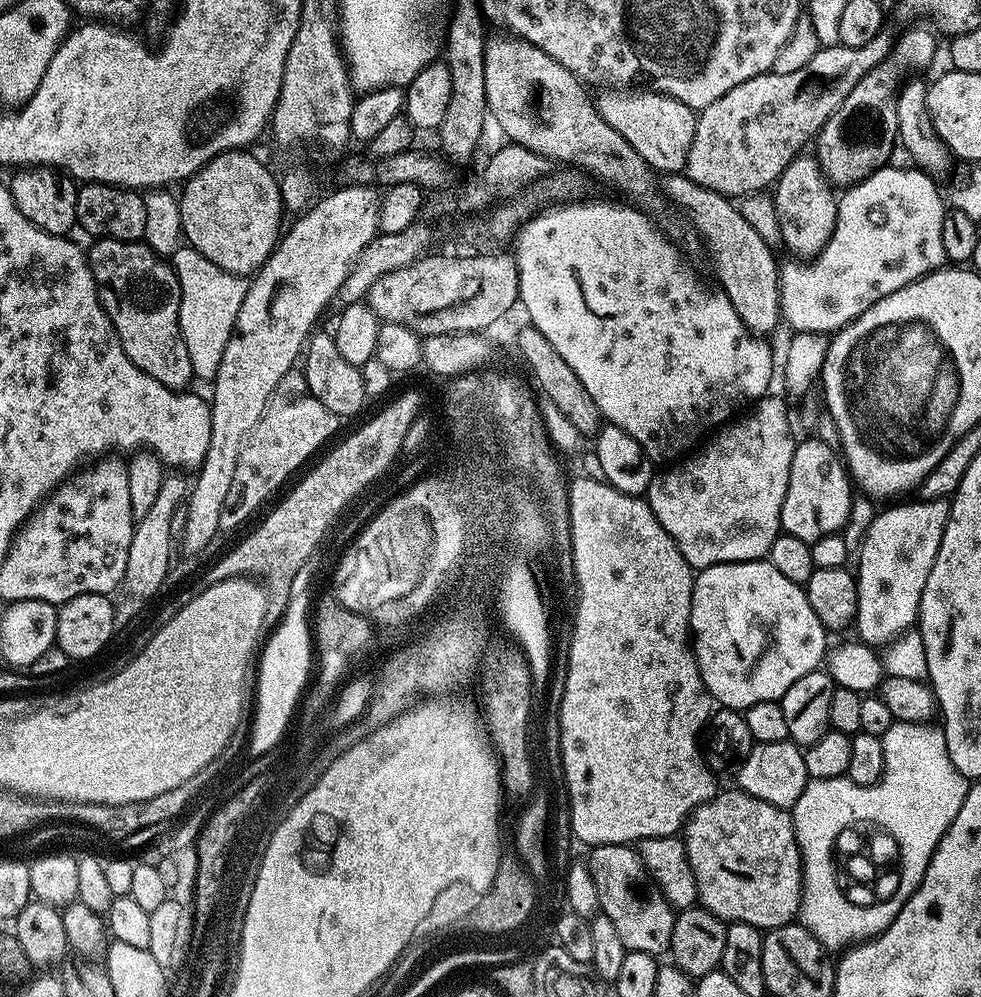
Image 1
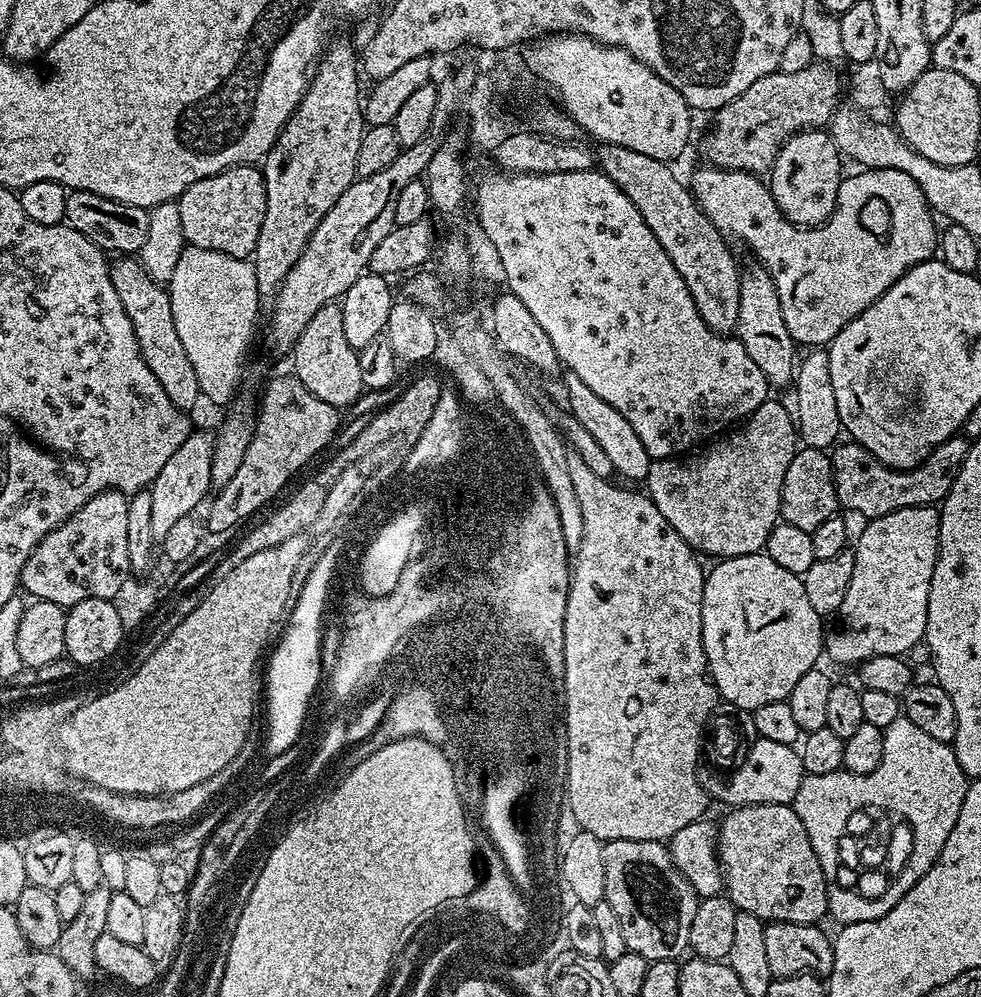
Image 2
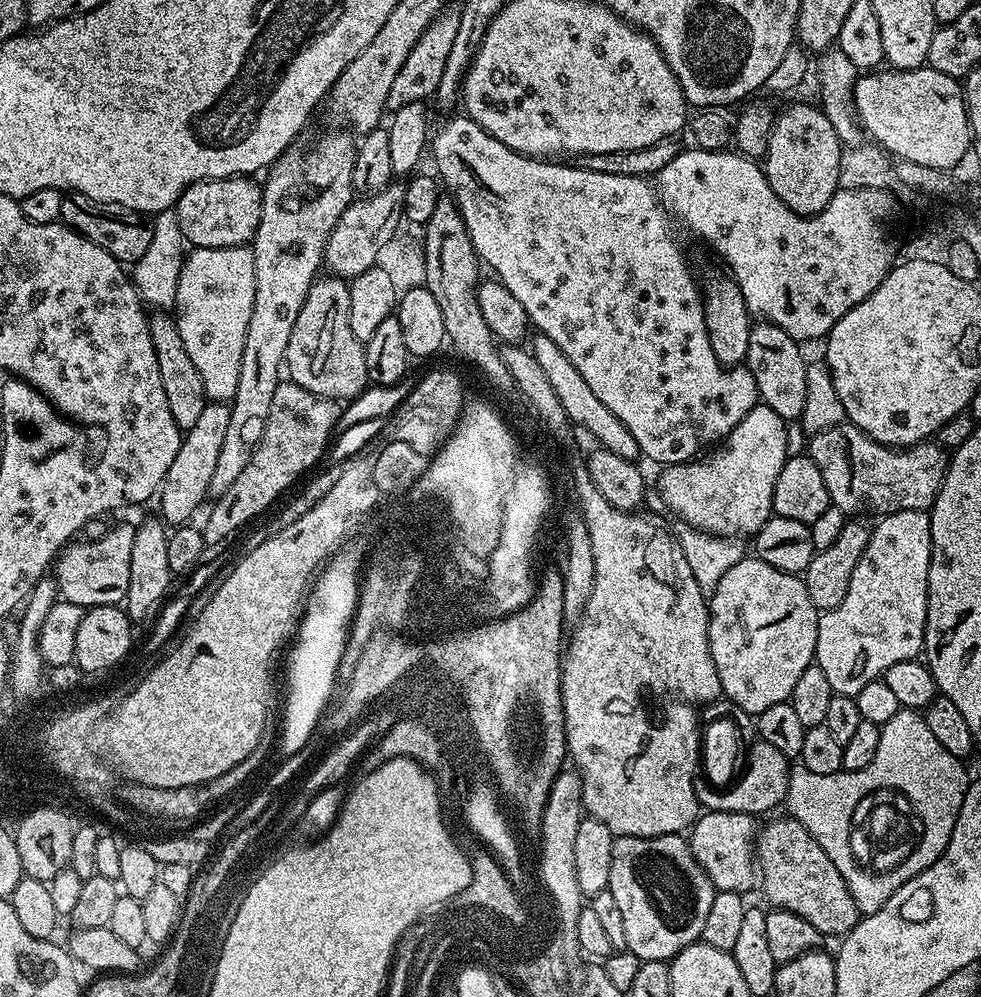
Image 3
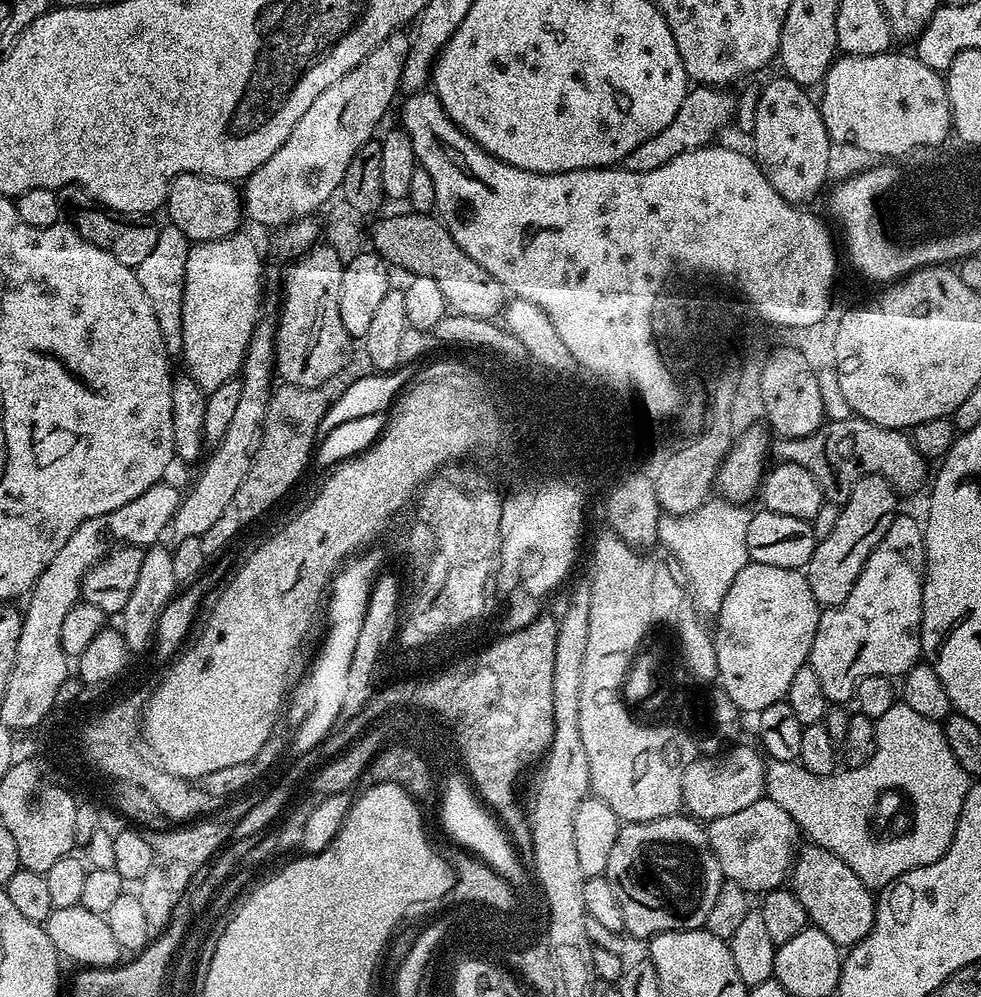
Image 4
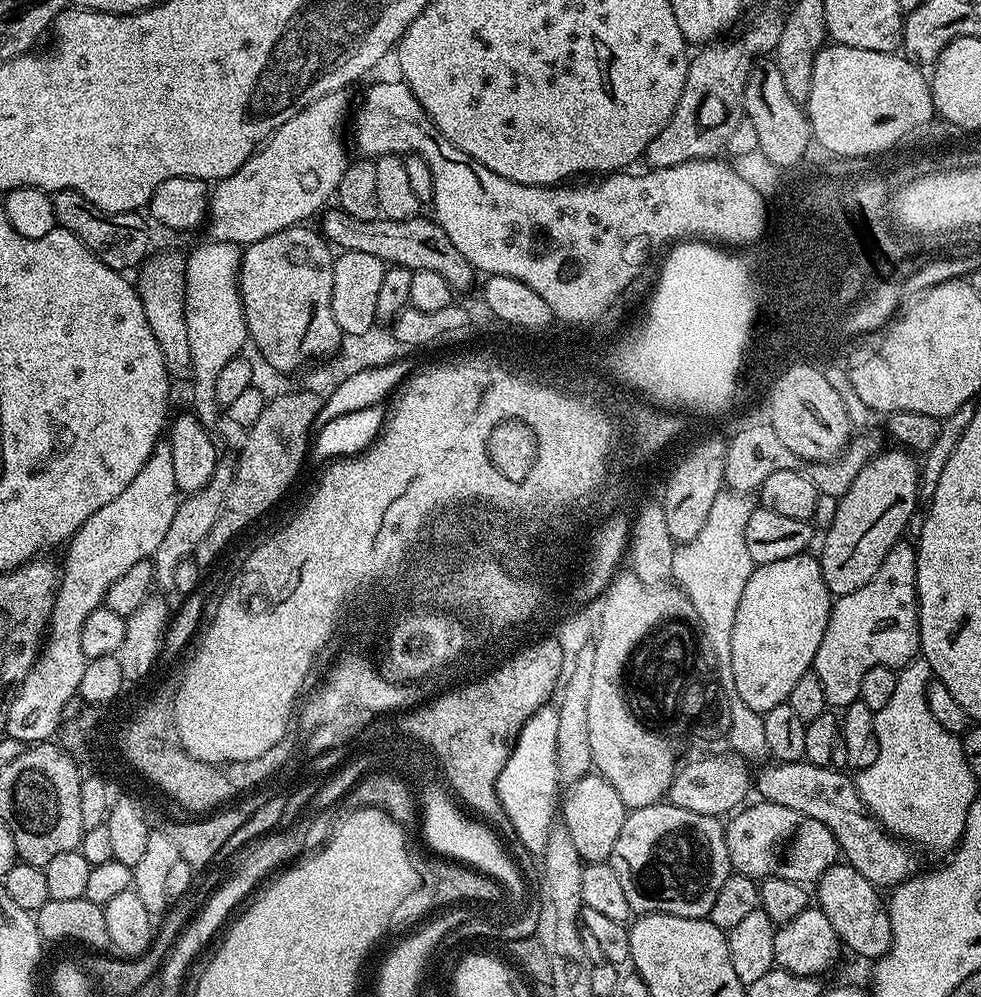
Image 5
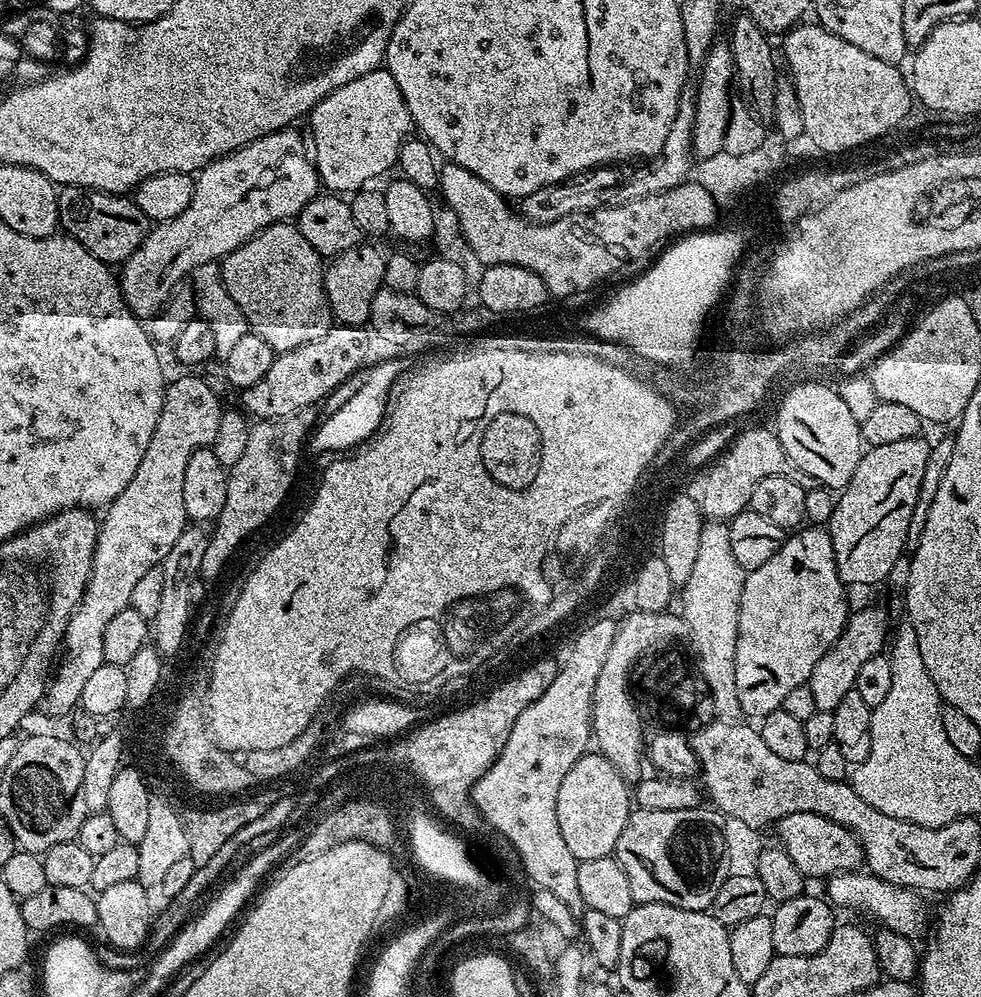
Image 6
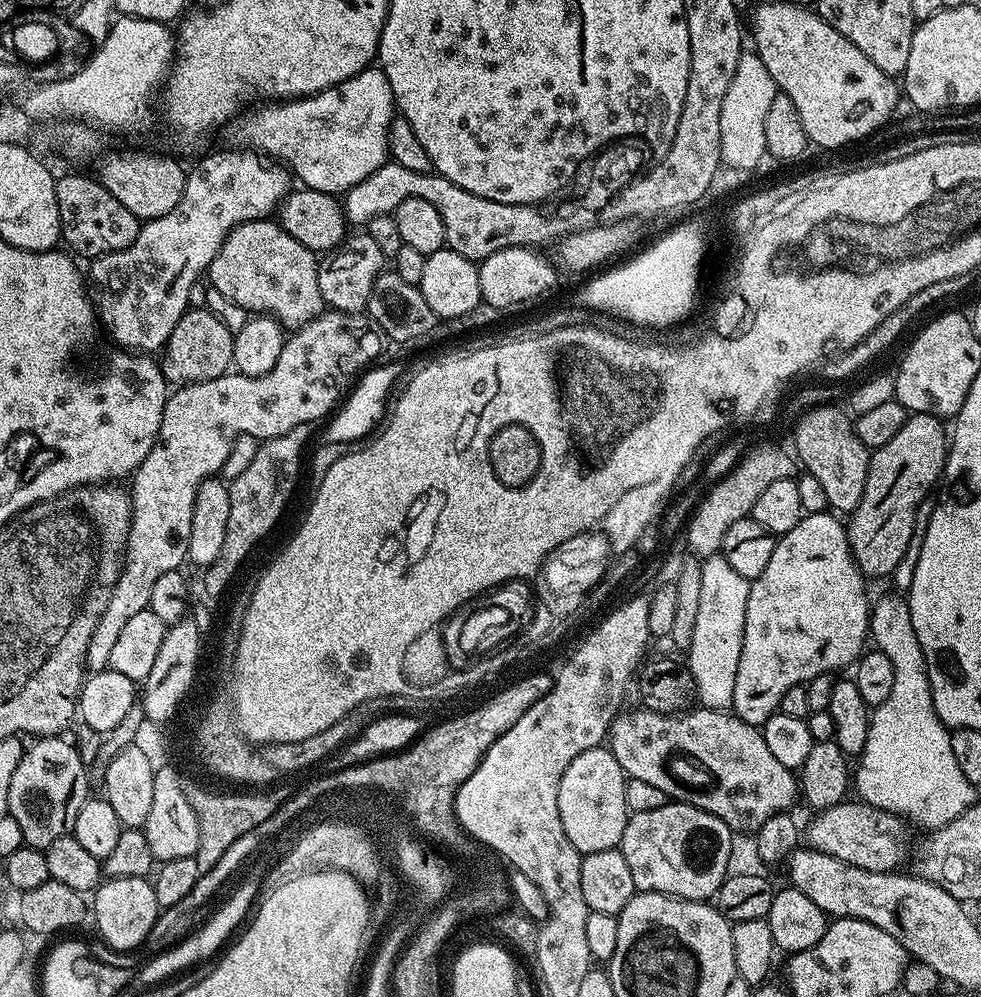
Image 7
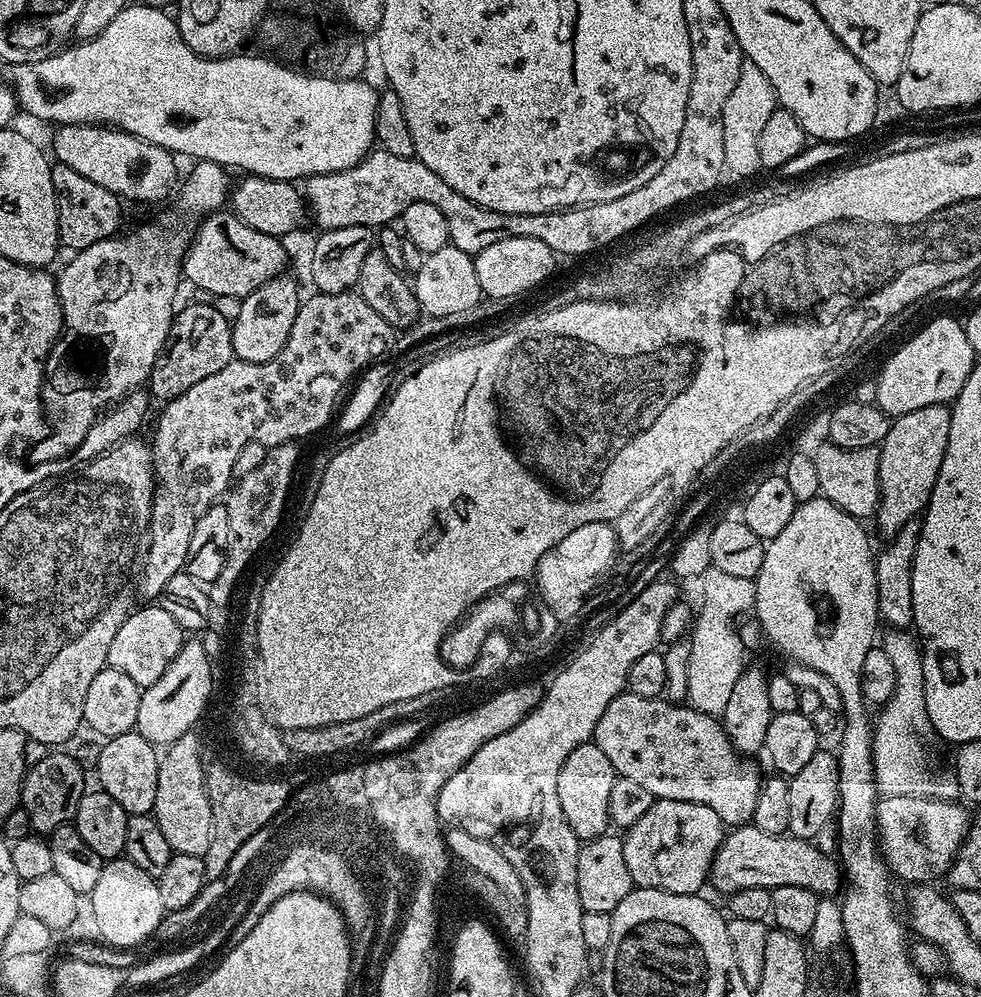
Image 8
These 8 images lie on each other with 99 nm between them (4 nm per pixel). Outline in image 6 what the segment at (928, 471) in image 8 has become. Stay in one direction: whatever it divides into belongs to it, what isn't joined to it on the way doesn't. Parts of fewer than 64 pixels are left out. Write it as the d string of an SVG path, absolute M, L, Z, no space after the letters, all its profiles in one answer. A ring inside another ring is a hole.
M918 435L914 438L905 438L903 442L869 447L858 462L858 470L854 470L854 478L836 496L834 514L826 525L826 531L830 534L830 542L834 546L834 562L838 566L840 581L845 586L887 581L896 563L905 555L911 514L918 503L922 474L926 474L926 462L930 462L932 453L932 444L924 439L923 435Z

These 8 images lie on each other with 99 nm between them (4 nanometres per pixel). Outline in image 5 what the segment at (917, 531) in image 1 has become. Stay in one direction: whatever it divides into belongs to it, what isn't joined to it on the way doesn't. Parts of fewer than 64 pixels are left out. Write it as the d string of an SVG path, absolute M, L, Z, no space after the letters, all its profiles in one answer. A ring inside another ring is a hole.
M901 542L890 550L890 554L886 554L886 562L882 562L878 574L874 574L874 578L866 582L866 586L854 590L854 594L835 597L826 634L822 634L822 642L818 642L818 654L814 658L811 671L818 674L818 682L822 684L822 694L826 696L828 708L843 710L860 699L860 683L866 670L874 670L874 666L899 670L909 664L919 650L920 610L916 606L916 549L911 543L908 545L907 542Z

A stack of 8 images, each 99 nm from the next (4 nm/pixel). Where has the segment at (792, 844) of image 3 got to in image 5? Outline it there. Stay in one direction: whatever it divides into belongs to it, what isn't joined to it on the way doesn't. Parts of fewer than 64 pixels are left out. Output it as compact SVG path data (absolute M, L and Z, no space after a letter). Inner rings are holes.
M838 862L833 868L824 871L814 884L814 900L820 909L830 918L830 926L834 926L836 937L845 949L849 948L856 956L865 956L868 962L875 962L892 949L892 931L887 907L880 904L881 893L875 884L871 884L858 870L854 870L847 862Z

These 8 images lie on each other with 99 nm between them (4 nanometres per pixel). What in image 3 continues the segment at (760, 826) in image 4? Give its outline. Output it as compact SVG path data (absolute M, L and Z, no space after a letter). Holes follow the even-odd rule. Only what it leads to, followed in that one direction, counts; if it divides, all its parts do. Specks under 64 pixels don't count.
M705 811L696 817L687 837L692 856L717 892L748 894L758 884L758 864L754 859L754 841L758 835L757 821L746 814ZM692 835L692 836L691 836Z

